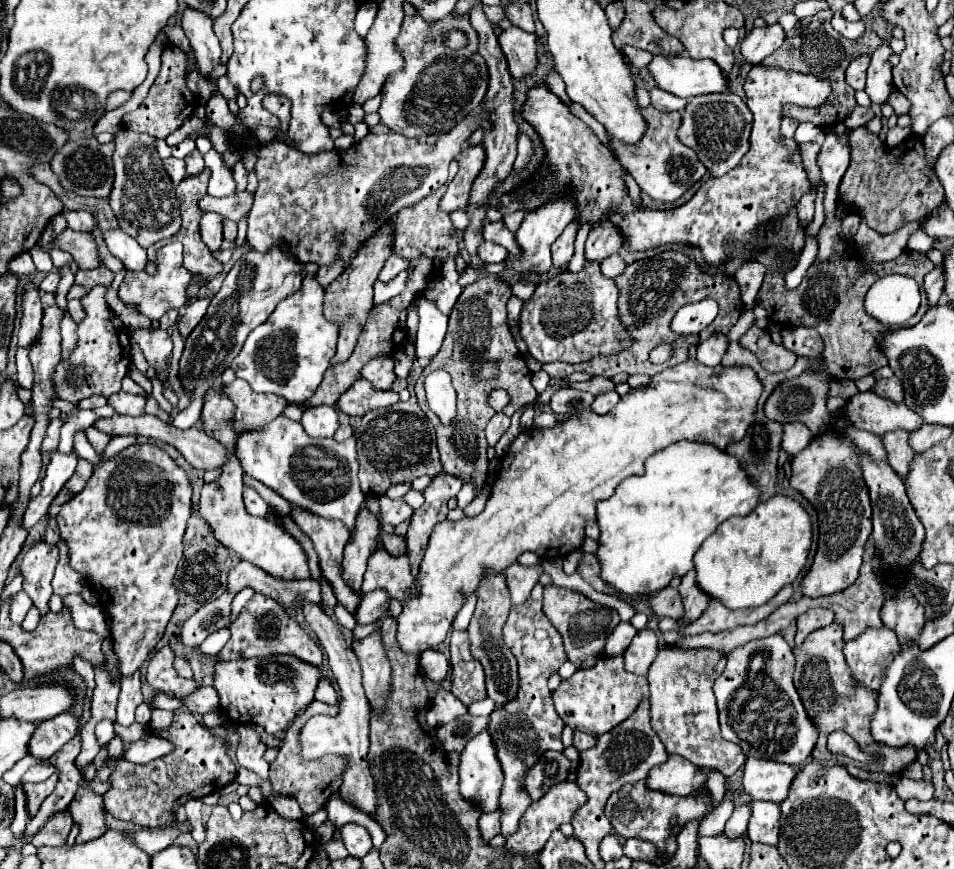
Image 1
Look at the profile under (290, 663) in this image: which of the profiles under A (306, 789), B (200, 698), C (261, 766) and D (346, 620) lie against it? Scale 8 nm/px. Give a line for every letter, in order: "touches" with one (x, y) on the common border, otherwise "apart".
A: touches (295, 716)
B: touches (218, 693)
C: touches (246, 724)
D: apart

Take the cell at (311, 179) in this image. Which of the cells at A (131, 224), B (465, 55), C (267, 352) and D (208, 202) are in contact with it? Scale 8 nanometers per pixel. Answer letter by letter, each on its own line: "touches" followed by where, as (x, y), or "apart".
A: apart
B: touches (405, 135)
C: touches (312, 261)
D: touches (251, 205)

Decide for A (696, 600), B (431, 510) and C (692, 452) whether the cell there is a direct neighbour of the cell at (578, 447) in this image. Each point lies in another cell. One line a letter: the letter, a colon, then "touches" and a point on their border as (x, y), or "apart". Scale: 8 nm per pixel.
A: apart
B: touches (427, 547)
C: touches (644, 464)

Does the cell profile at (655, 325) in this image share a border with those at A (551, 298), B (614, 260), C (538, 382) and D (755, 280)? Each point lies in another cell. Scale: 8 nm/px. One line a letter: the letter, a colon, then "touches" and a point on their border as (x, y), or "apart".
A: touches (604, 354)
B: touches (621, 272)
C: touches (547, 374)
D: touches (740, 292)

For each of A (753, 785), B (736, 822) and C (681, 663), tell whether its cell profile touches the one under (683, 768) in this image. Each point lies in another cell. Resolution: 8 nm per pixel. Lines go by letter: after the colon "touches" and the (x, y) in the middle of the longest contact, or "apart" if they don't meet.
A: apart
B: apart
C: touches (685, 758)

